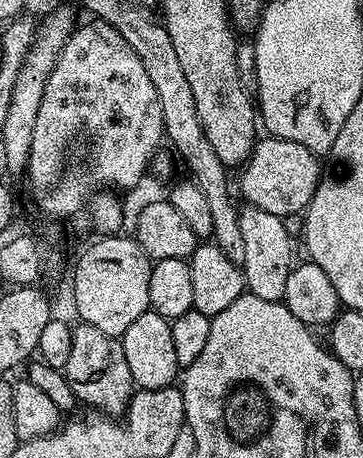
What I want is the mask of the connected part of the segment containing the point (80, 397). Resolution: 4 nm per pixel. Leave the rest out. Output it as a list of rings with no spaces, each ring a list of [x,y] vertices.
[[[79,322],[74,327],[74,332],[72,333],[72,354],[68,357],[68,365],[64,374],[68,385],[72,385],[72,393],[75,400],[79,404],[87,403],[85,405],[87,408],[101,411],[104,415],[121,416],[136,390],[132,372],[128,370],[128,361],[124,357],[121,338],[116,335],[103,333],[100,329],[96,329],[96,325],[88,325],[84,322]]]

